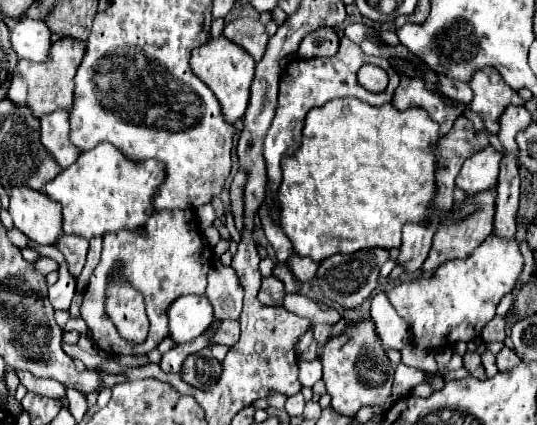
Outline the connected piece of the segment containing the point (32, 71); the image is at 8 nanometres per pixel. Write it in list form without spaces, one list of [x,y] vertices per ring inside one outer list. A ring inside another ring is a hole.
[[[61,39],[53,43],[51,47],[51,59],[45,63],[31,63],[31,61],[19,61],[19,65],[29,65],[27,71],[27,83],[29,83],[29,97],[27,103],[33,111],[35,117],[49,115],[57,109],[71,109],[73,105],[73,91],[75,91],[75,69],[79,67],[79,61],[83,59],[85,53],[85,41],[79,39]]]

